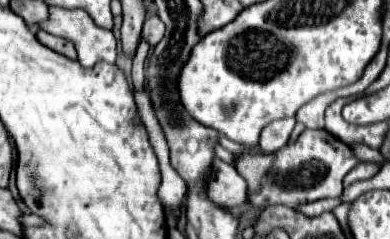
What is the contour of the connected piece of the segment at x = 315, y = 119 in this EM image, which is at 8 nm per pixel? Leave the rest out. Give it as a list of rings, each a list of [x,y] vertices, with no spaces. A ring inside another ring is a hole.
[[[338,90],[330,92],[330,94],[324,94],[324,96],[318,96],[312,102],[308,102],[308,106],[304,106],[304,108],[298,110],[296,122],[302,122],[306,128],[318,128],[318,130],[322,130],[324,128],[326,106],[332,104],[332,100],[338,100],[336,94],[338,94]]]

